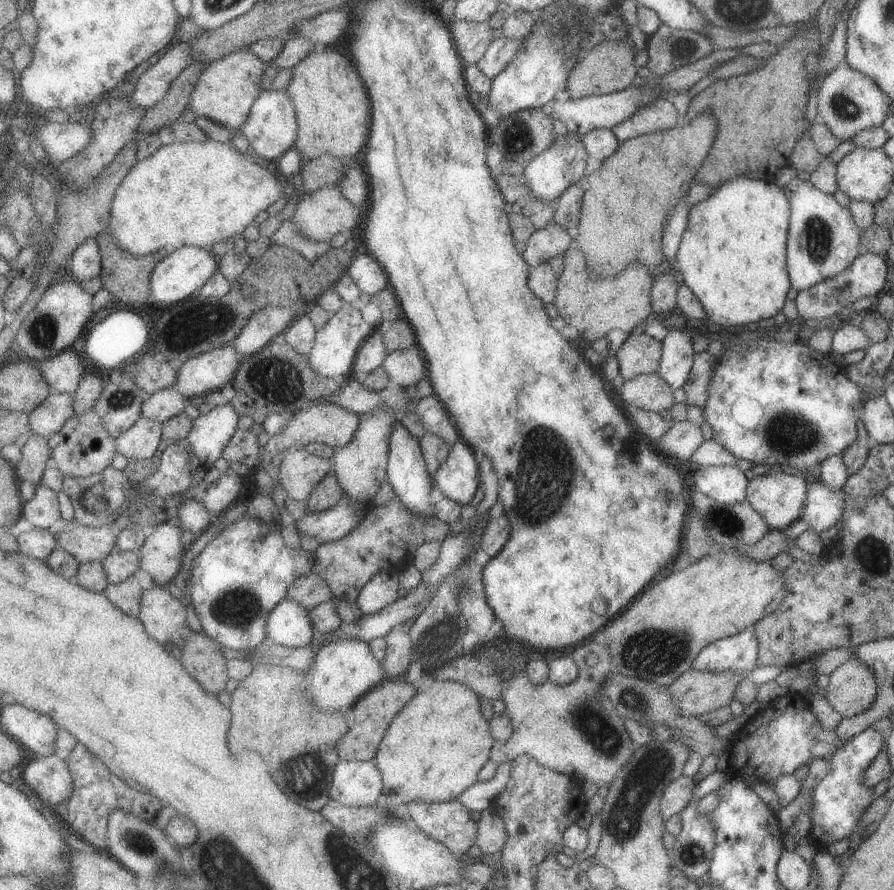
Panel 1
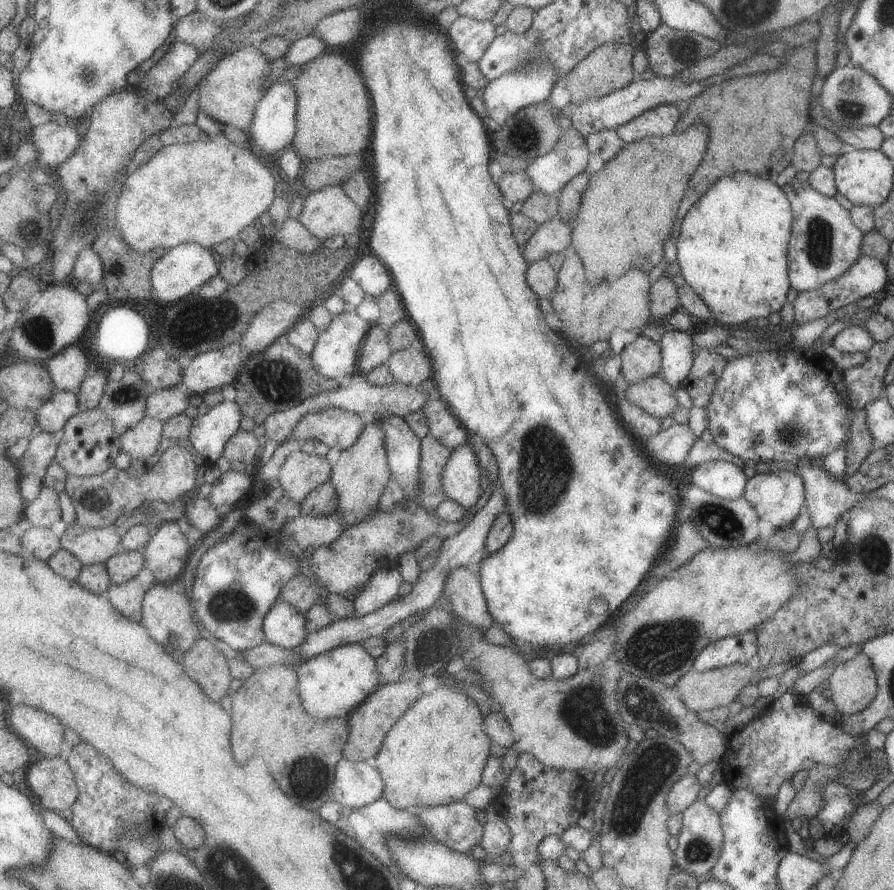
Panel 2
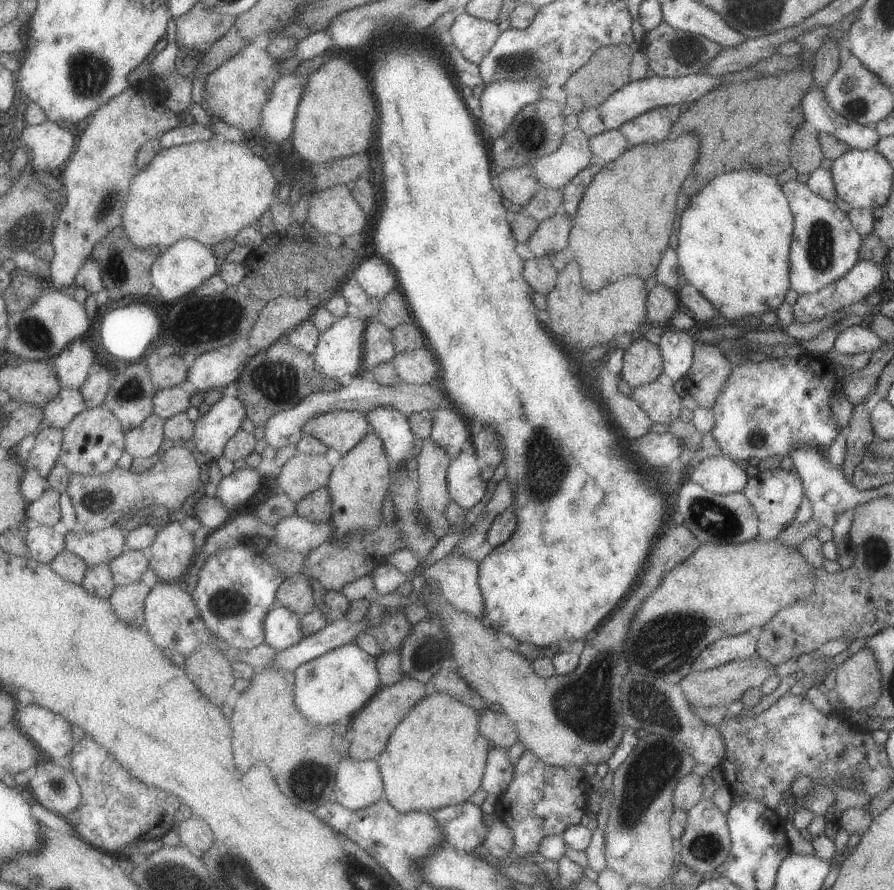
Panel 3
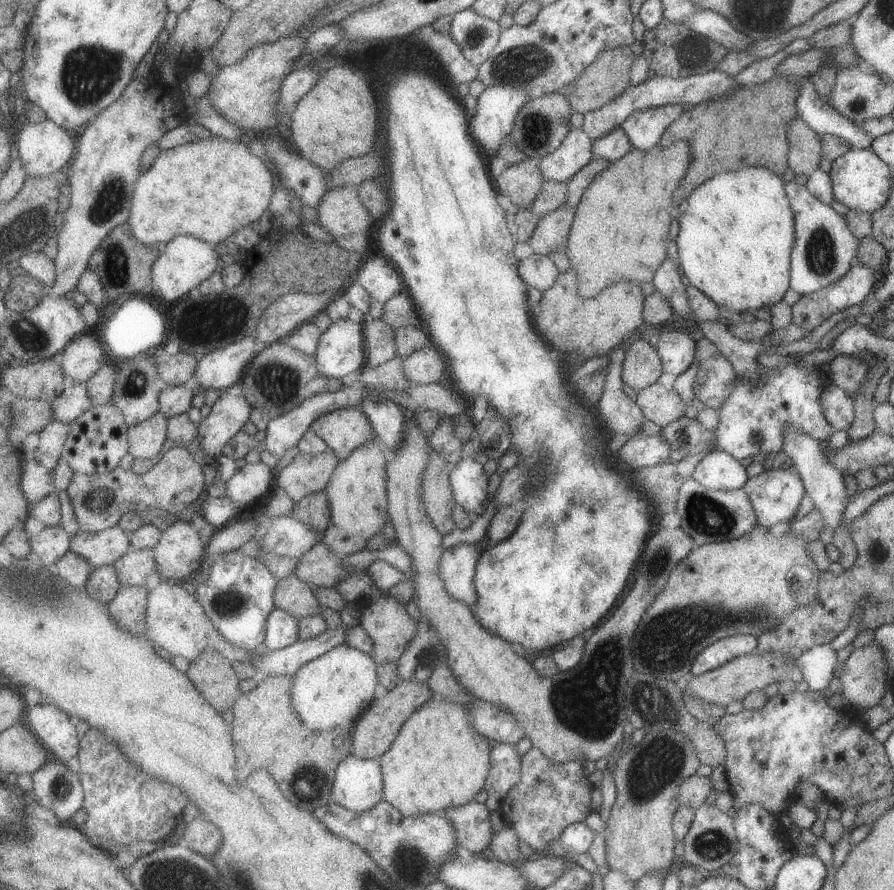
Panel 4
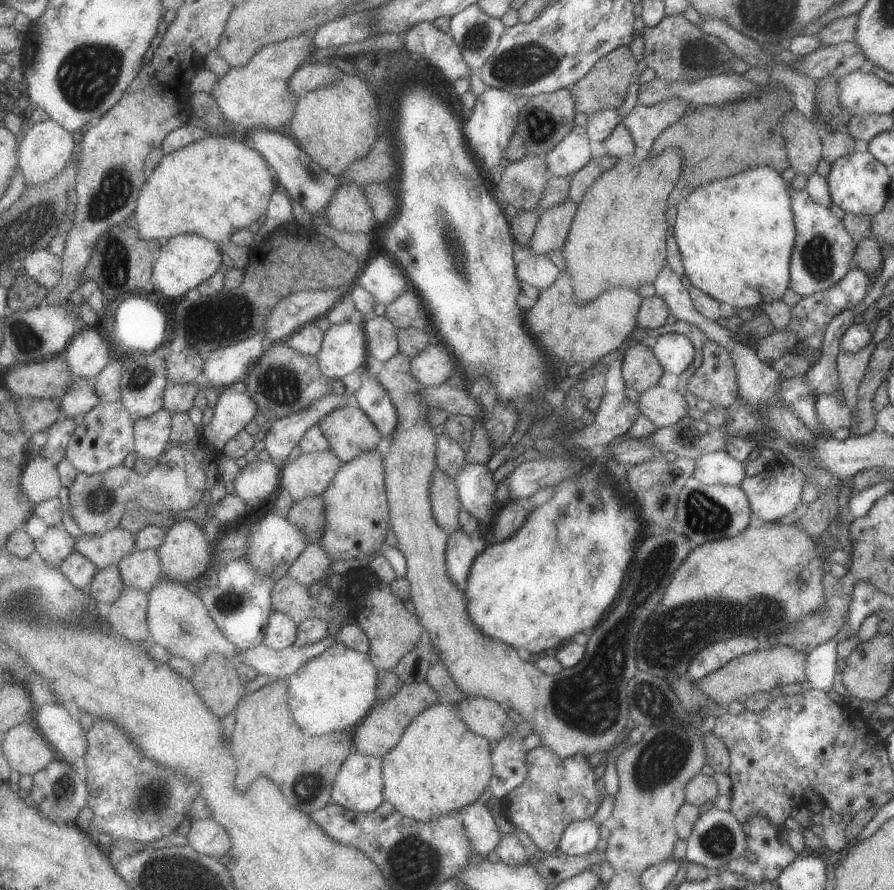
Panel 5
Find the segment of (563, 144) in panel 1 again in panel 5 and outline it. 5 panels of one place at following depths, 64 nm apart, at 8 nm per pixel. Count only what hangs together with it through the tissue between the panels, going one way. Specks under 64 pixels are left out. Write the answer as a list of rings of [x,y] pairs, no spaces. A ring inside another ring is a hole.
[[[576,126],[545,158],[550,176],[572,178],[589,162],[589,140],[583,127]]]

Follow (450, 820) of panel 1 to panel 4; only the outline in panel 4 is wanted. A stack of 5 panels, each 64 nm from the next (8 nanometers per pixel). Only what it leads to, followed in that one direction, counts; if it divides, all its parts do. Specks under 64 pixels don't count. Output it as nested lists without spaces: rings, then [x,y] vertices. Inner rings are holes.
[[[471,801],[462,807],[443,812],[456,826],[461,848],[467,853],[481,855],[494,842],[491,812],[484,803]]]

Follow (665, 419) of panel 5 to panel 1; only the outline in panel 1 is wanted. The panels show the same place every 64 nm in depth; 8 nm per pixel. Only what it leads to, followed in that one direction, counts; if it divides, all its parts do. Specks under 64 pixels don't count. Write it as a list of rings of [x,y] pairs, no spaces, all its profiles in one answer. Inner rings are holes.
[[[649,373],[624,381],[616,394],[627,407],[639,407],[659,414],[675,402],[672,390],[658,373]]]

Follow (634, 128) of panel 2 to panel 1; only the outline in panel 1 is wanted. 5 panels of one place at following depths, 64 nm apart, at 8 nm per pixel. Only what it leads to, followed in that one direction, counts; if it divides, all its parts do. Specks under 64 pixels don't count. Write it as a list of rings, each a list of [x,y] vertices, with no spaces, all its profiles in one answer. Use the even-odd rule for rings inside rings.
[[[657,98],[652,103],[641,105],[626,121],[610,128],[619,142],[627,139],[666,131],[679,124],[680,119],[675,107],[666,98]]]

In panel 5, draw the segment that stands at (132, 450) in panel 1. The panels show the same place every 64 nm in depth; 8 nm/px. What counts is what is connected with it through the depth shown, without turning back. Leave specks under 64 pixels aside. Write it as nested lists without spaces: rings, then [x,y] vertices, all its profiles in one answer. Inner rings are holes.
[[[169,409],[158,410],[151,416],[140,418],[134,422],[136,447],[138,457],[157,459],[162,455],[172,440],[173,414]]]

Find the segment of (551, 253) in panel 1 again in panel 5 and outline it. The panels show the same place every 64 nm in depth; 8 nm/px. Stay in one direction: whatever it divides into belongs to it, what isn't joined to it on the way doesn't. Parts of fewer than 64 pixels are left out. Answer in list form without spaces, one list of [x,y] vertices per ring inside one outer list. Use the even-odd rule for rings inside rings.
[[[569,197],[557,206],[545,209],[534,234],[530,251],[538,255],[546,255],[551,250],[563,248],[569,236],[579,203]]]

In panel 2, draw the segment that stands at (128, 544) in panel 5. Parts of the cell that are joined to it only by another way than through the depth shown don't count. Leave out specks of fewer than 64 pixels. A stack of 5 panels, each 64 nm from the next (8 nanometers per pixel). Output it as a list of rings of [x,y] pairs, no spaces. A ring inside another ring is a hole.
[[[71,525],[60,538],[62,548],[75,553],[84,565],[103,564],[123,549],[118,530],[114,525],[98,529]]]

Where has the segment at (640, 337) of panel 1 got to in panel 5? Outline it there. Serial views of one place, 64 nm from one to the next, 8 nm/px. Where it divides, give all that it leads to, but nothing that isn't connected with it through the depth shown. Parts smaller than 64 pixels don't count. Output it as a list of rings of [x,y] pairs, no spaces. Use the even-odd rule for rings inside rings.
[[[636,342],[626,345],[621,365],[624,386],[641,394],[658,384],[663,370],[651,348]]]

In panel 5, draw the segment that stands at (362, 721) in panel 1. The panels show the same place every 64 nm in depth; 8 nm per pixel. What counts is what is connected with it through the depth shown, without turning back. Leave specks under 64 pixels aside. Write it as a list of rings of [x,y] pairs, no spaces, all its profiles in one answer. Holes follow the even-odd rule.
[[[428,680],[402,686],[391,700],[384,701],[380,698],[380,702],[369,714],[367,720],[355,730],[355,749],[368,755],[383,758],[398,746],[403,735],[406,734],[406,730],[416,717],[441,701],[442,699],[438,690],[434,689]]]

